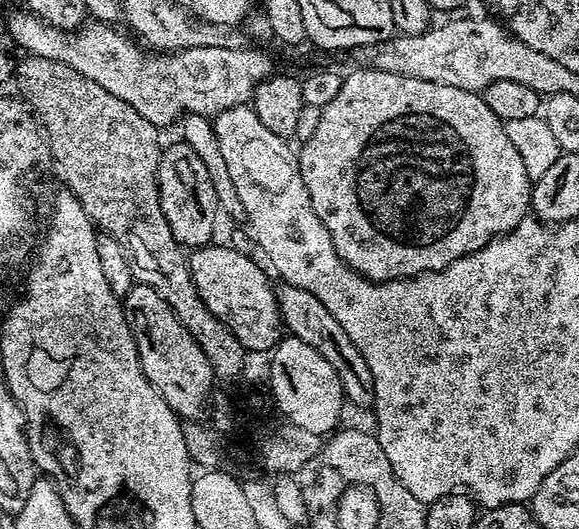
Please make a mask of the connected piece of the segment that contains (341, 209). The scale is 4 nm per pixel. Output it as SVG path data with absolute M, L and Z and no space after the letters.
M362 69L344 77L341 92L337 92L337 96L333 96L333 100L329 100L329 104L323 107L317 132L313 132L313 136L309 136L309 140L302 143L303 151L297 154L297 165L305 180L305 188L309 188L313 212L317 212L321 224L325 224L333 240L333 248L337 248L343 262L372 280L390 280L396 276L410 276L425 270L439 270L461 256L472 254L490 239L506 234L522 218L528 217L533 179L525 172L525 163L521 161L517 148L513 148L509 136L505 136L503 119L491 111L483 97L473 90L453 88L384 70Z

